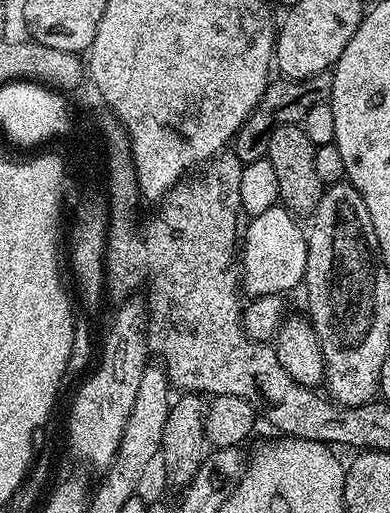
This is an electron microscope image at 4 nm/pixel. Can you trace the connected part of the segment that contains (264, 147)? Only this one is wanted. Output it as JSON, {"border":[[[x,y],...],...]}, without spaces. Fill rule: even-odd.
{"border":[[[329,73],[316,75],[310,79],[274,78],[265,88],[263,97],[257,102],[257,108],[245,118],[245,124],[238,129],[231,144],[232,154],[236,155],[242,164],[266,158],[269,154],[269,132],[274,131],[277,127],[282,127],[285,123],[300,124],[307,109],[311,109],[311,105],[326,102],[332,93],[333,76]]]}

